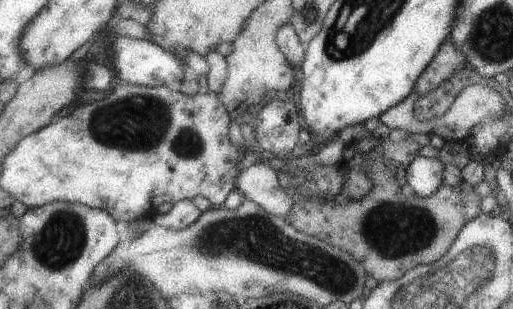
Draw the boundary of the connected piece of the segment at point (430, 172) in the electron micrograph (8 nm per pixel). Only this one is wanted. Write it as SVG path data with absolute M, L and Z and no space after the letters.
M418 155L407 166L407 183L415 191L414 194L422 198L432 196L443 185L443 168L441 160Z

